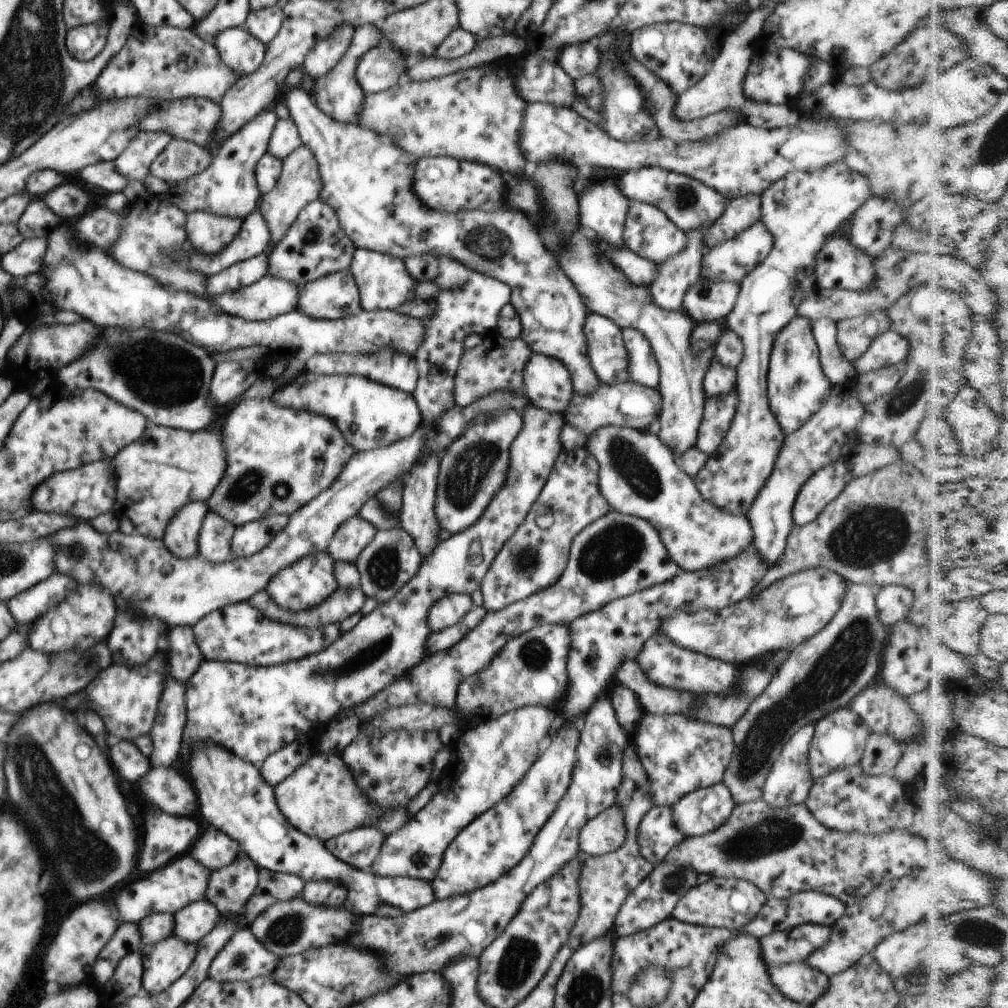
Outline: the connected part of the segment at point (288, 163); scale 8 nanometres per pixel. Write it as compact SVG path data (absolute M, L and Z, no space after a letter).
M300 145L282 161L283 167L277 186L263 195L258 204L258 211L262 213L272 235L271 244L266 253L270 252L284 238L289 228L297 220L299 212L321 195L322 181L319 166L307 146Z

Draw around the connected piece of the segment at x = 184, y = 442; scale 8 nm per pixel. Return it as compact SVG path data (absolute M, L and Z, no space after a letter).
M154 426L146 428L144 438L126 446L114 456L117 497L114 510L118 518L128 516L136 532L149 539L163 538L166 526L174 514L190 502L205 503L224 476L227 462L224 458L222 432L182 432L182 430Z

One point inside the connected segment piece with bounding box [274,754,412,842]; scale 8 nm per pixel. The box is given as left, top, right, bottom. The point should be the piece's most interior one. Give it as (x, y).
(320, 798)

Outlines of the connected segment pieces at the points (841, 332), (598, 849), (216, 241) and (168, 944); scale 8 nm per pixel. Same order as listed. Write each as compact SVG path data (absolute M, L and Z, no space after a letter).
M877 310L837 322L837 341L842 354L853 364L868 350L873 340L890 330L887 310Z
M616 804L591 818L580 831L579 852L582 860L614 852L627 837L624 811Z
M204 211L187 213L188 244L201 255L216 256L240 232L242 219L219 217Z
M174 934L150 946L144 946L143 992L156 994L179 979L196 958L198 943L181 941Z

